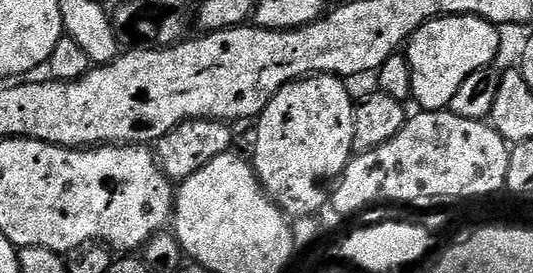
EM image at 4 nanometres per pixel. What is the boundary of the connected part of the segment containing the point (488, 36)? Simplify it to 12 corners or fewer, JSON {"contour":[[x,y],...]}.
{"contour":[[438,17],[405,46],[411,95],[446,110],[499,53],[496,26]]}

